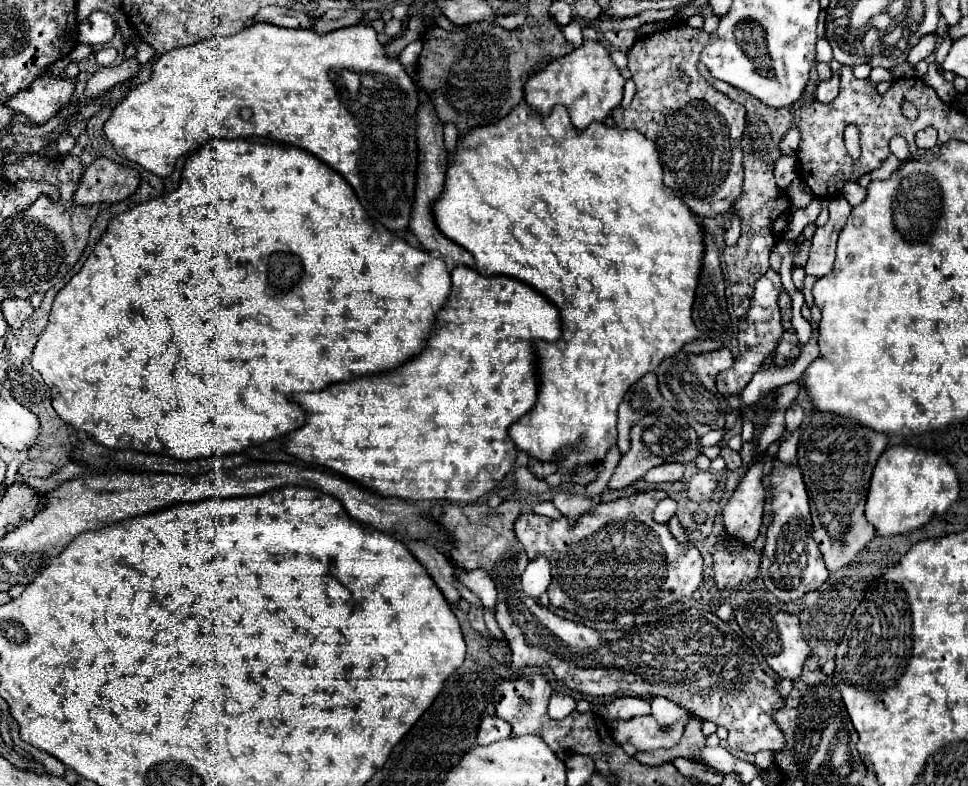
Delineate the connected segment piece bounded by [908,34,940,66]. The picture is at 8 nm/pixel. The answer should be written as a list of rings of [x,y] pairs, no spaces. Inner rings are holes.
[[[928,34],[924,38],[920,38],[920,42],[910,50],[908,54],[908,64],[918,64],[920,60],[926,60],[934,50],[936,50],[936,44],[938,44],[940,36],[938,34]]]

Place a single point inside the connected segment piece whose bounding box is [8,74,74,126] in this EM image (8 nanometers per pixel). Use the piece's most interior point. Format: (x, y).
(43, 100)

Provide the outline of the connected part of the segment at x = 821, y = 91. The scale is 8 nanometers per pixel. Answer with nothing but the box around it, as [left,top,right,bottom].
[814,74,840,104]

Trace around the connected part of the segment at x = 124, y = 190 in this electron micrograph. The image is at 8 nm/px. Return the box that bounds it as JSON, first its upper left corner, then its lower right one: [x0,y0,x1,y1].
[74,158,140,204]

